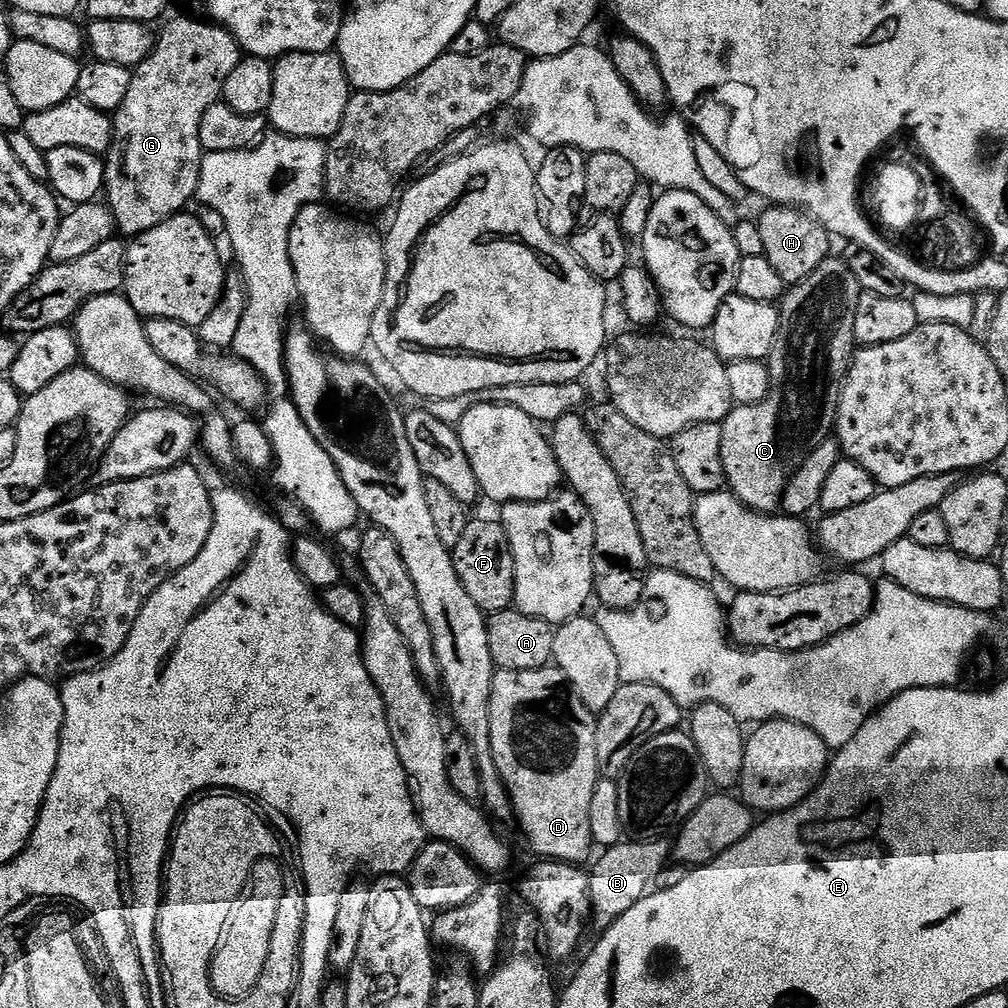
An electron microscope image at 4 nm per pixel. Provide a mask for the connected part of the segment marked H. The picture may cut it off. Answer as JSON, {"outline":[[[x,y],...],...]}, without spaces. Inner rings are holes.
{"outline":[[[768,206],[764,213],[758,217],[761,230],[763,253],[778,270],[785,285],[791,286],[802,283],[824,260],[829,259],[828,240],[830,233],[823,224],[817,222],[811,215],[805,214],[801,209],[791,206]]]}

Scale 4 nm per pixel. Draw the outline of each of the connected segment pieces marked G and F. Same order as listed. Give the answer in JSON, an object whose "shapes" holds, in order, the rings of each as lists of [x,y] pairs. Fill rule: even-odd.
{"shapes":[[[[188,16],[170,21],[158,32],[156,47],[134,69],[126,102],[122,102],[114,114],[112,145],[104,160],[103,195],[112,211],[117,233],[124,238],[135,238],[146,230],[154,230],[154,226],[170,217],[181,215],[187,209],[184,207],[196,200],[200,161],[206,155],[198,138],[198,126],[202,126],[202,114],[223,97],[226,78],[230,78],[234,66],[238,66],[242,58],[240,43],[226,28],[204,18]]],[[[469,519],[462,538],[458,538],[458,546],[450,549],[454,570],[458,570],[458,578],[462,586],[466,586],[466,594],[474,598],[474,602],[486,614],[501,612],[513,607],[514,594],[514,558],[510,550],[510,542],[506,538],[506,530],[499,519]]]]}

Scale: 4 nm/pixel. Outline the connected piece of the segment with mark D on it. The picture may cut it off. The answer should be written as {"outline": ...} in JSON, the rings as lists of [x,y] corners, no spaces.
{"outline":[[[549,666],[538,670],[506,670],[497,671],[492,679],[492,693],[490,694],[490,746],[494,754],[494,763],[498,774],[504,779],[504,784],[508,788],[508,798],[511,811],[516,812],[516,820],[520,823],[520,828],[524,831],[524,836],[528,839],[528,844],[537,852],[537,857],[550,860],[565,860],[568,864],[580,864],[588,856],[588,851],[594,848],[592,831],[590,830],[590,798],[594,798],[597,780],[601,779],[598,758],[596,757],[596,722],[597,717],[586,705],[574,694],[574,690],[568,685],[568,679],[560,673],[559,668]]]}

